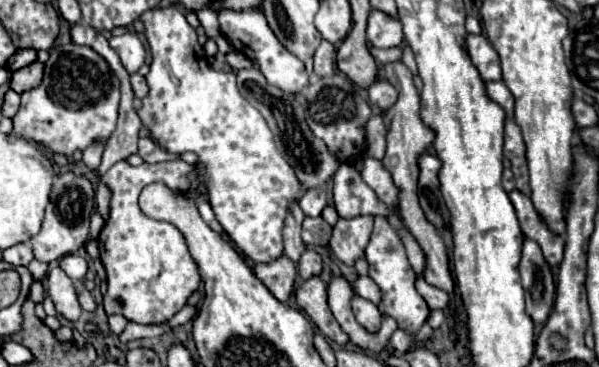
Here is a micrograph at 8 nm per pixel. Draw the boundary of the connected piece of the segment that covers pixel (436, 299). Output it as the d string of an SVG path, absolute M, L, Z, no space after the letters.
M417 274L417 278L415 278L415 288L417 288L417 292L427 300L427 304L429 304L431 310L433 310L433 308L441 308L441 310L447 308L449 296L447 296L443 290L427 284L421 274Z

